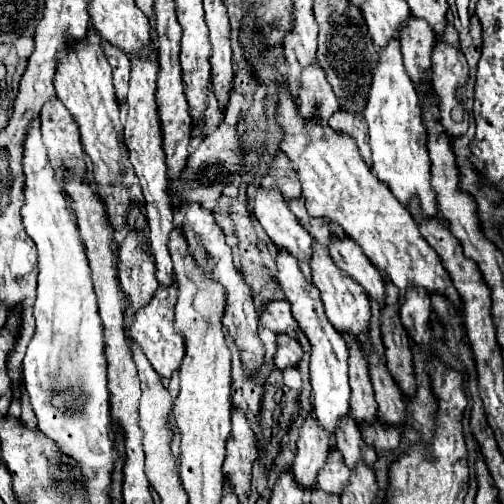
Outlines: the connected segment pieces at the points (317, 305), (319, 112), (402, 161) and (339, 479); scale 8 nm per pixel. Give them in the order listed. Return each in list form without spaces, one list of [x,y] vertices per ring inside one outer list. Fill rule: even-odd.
[[[282,246],[278,248],[276,256],[276,280],[284,290],[284,298],[292,304],[292,316],[298,324],[298,328],[304,332],[304,336],[310,342],[310,384],[312,384],[312,396],[314,396],[314,414],[328,428],[334,436],[334,430],[338,428],[340,416],[348,414],[350,410],[350,386],[348,386],[348,350],[336,328],[330,324],[330,320],[324,314],[324,304],[320,300],[320,292],[312,282],[308,282],[296,262],[296,258]]]
[[[310,64],[302,70],[300,92],[298,92],[300,112],[304,116],[318,116],[322,124],[328,124],[330,112],[336,112],[338,100],[332,92],[330,82],[326,80],[324,70],[318,64]]]
[[[392,38],[384,48],[378,48],[378,62],[372,68],[372,88],[368,92],[364,118],[370,128],[374,174],[388,184],[390,192],[402,204],[408,204],[412,196],[418,196],[424,214],[438,216],[440,212],[438,212],[436,196],[430,186],[430,158],[426,148],[426,128],[422,124],[422,112],[420,112],[416,88],[408,78],[408,72],[402,62],[398,38]]]
[[[330,448],[324,466],[318,470],[318,486],[328,494],[340,494],[346,488],[350,470],[344,464],[338,448]]]

